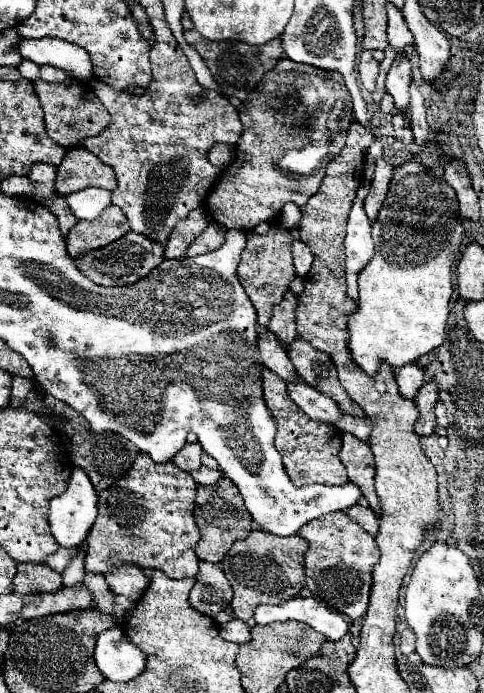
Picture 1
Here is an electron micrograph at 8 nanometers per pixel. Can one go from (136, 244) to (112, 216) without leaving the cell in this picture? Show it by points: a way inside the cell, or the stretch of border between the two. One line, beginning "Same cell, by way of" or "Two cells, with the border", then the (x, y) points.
Two cells, with the border (74, 258), (86, 252), (104, 247), (120, 239), (130, 230)

